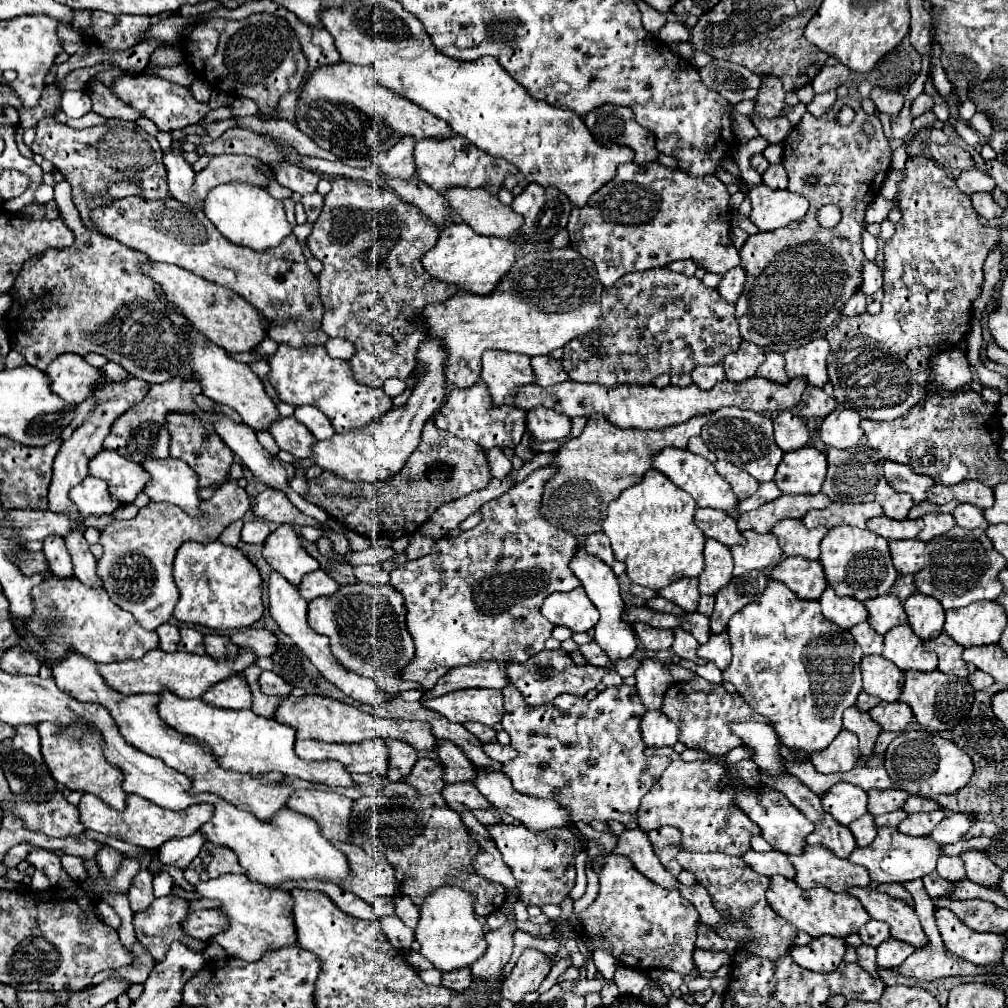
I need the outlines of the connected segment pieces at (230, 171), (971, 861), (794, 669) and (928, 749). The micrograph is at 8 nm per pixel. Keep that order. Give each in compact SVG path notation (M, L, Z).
M212 156L210 164L196 174L192 196L198 202L204 202L208 192L224 182L250 182L254 186L268 186L268 178L256 170L256 164L260 164L260 160L252 156Z
M976 848L966 850L960 854L960 858L964 860L968 880L982 884L982 886L988 886L988 888L998 888L1002 870L996 868L994 862L988 862L988 858L984 858L982 850L976 850Z
M770 580L766 590L748 606L738 610L728 622L728 636L732 644L732 662L722 672L724 680L736 686L736 692L748 702L748 706L766 716L782 746L814 754L824 750L842 730L842 712L856 704L862 690L860 660L862 650L848 630L828 622L820 610L818 600L802 600L782 582Z
M910 730L890 742L886 750L886 772L896 784L900 784L902 790L924 798L934 798L938 794L952 794L964 788L974 772L974 764L970 756L954 742L928 730Z

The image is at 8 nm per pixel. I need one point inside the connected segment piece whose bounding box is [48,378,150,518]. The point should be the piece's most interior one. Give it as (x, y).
(71, 465)

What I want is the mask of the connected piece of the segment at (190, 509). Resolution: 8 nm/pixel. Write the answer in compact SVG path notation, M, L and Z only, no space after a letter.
M152 458L142 464L150 472L150 482L144 486L144 492L154 502L170 502L180 506L192 516L200 514L198 498L198 478L196 472L178 458Z

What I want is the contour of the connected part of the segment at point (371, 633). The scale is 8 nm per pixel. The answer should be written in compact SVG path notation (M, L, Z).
M354 582L340 586L330 598L314 598L308 602L308 622L318 632L330 638L330 648L336 660L350 672L366 676L376 682L376 686L390 694L400 694L404 690L420 688L416 682L402 682L398 672L412 660L412 636L406 630L406 608L402 594L392 586L368 586L366 582Z

